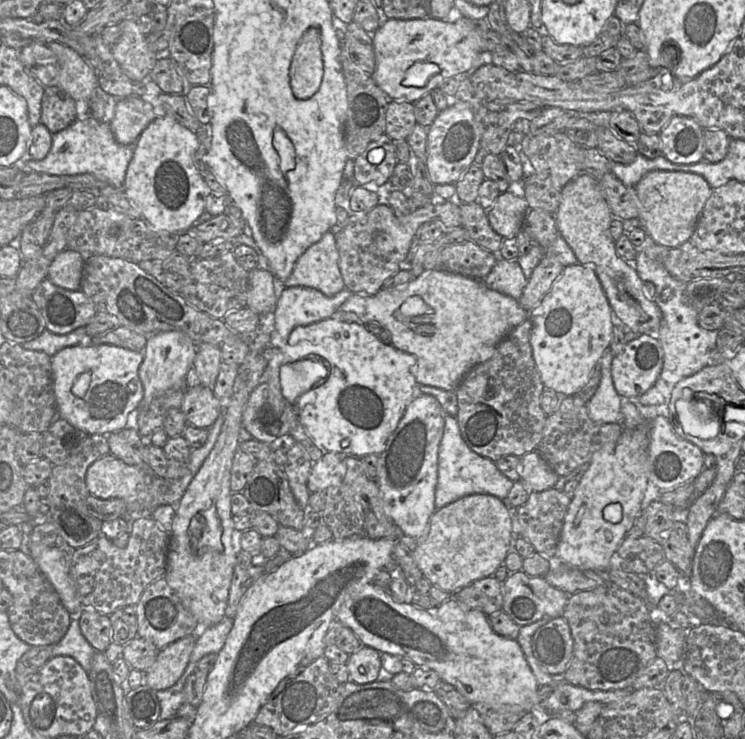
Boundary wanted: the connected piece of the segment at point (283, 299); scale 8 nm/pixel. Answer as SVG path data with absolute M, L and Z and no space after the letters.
M285 287L274 310L274 328L284 338L284 346L294 328L332 317L342 303L354 294L344 288L328 297L313 288Z

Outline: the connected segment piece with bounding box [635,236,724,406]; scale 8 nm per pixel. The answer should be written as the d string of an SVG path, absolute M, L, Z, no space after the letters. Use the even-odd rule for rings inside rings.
M651 238L637 249L635 270L640 279L652 282L656 296L652 299L661 311L662 319L657 339L663 349L663 366L655 384L639 397L642 405L668 405L675 385L686 377L694 375L708 365L723 362L716 349L717 332L702 329L697 321L698 311L686 304L686 283L673 278L662 263L663 251L669 249L656 244Z

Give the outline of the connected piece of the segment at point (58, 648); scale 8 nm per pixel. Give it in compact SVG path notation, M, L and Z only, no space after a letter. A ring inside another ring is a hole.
M79 614L71 616L67 632L57 644L53 645L51 657L70 656L88 673L96 650L82 635L78 619Z

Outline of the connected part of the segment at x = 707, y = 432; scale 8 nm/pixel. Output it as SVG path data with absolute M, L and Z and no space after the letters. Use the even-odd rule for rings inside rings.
M684 391L676 402L678 420L686 434L701 440L711 440L721 431L727 402L715 395Z

